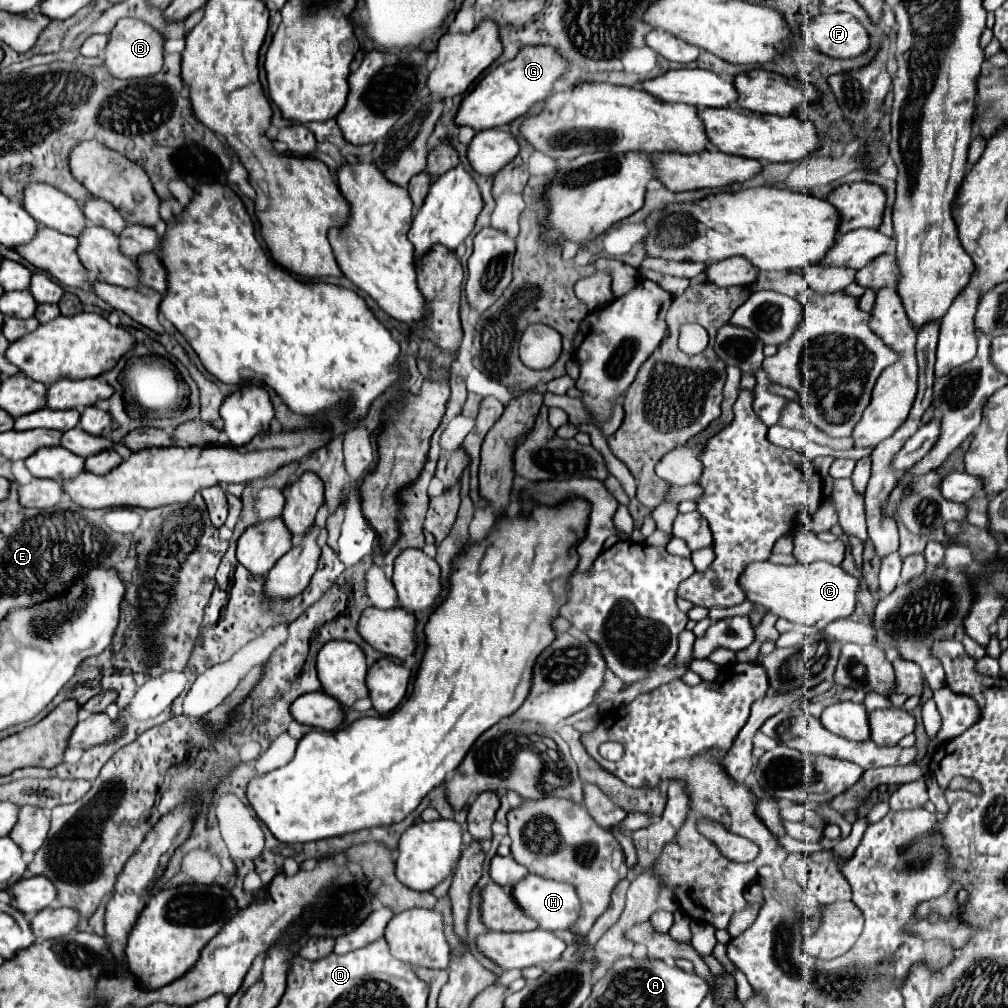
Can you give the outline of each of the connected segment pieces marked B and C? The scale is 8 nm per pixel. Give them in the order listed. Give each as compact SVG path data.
M120 19L116 23L116 27L112 29L112 33L108 35L104 67L116 79L156 75L162 69L162 63L164 63L162 45L164 45L164 39L150 25L146 25L138 19Z
M768 561L750 563L740 577L740 585L746 591L748 601L764 605L770 613L776 613L782 619L816 629L822 629L836 619L850 617L856 609L856 595L860 589L856 577L826 561L816 561L812 565L772 565Z

